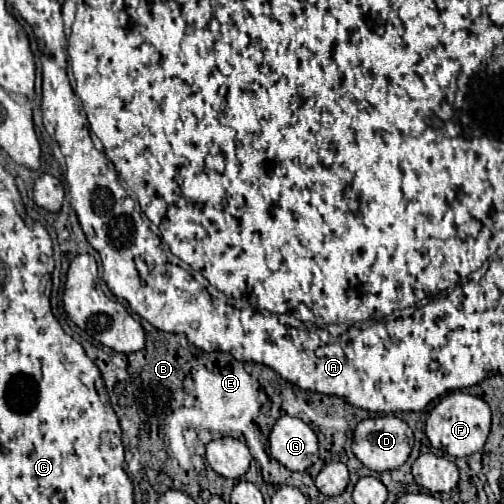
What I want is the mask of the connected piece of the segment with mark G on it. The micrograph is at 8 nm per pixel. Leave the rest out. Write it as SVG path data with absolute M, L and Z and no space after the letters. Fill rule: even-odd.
M282 417L268 439L270 455L290 471L306 471L318 459L318 439L298 417Z

